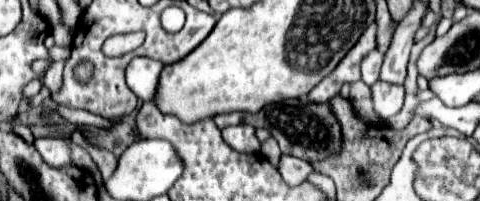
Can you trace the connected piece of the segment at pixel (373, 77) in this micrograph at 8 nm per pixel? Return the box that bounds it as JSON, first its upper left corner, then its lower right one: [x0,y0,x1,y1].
[360,50,384,86]

